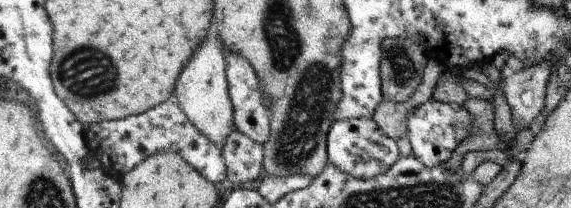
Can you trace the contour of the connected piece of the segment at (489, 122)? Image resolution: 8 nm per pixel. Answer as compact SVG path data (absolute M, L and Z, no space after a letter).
M467 99L463 107L472 118L470 135L458 144L448 161L443 164L446 171L456 171L461 167L462 158L468 152L499 150L505 152L502 142L494 129L494 106L486 100Z

